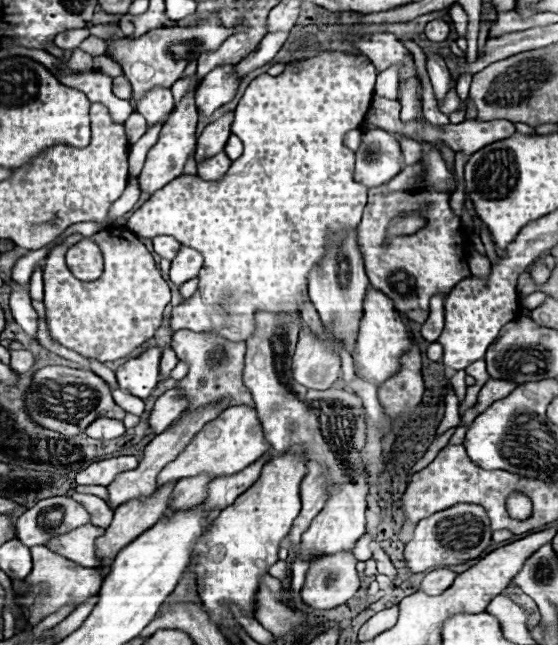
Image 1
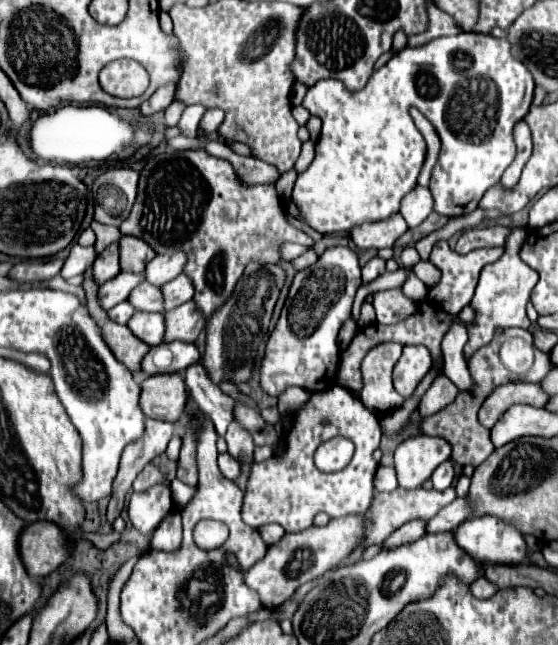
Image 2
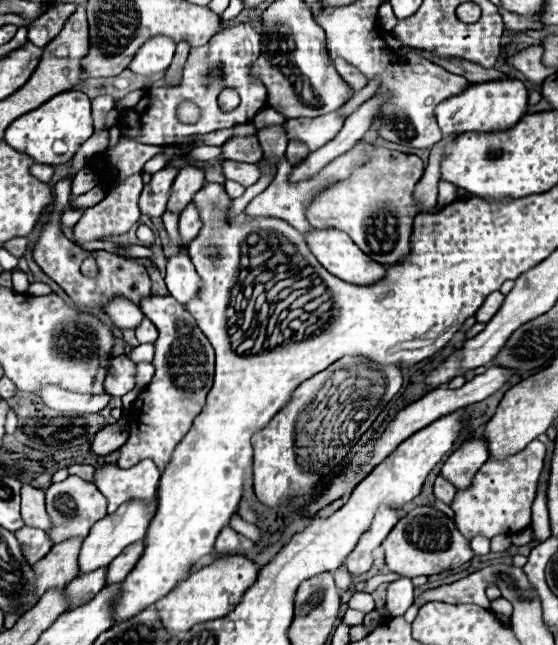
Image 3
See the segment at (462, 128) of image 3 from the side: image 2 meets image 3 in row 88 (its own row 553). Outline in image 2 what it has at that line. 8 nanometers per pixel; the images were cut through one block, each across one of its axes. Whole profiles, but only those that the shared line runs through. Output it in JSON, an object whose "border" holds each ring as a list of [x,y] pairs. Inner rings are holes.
{"border":[[[474,516],[474,518],[470,518],[470,522],[462,522],[462,526],[458,526],[458,530],[454,530],[452,534],[454,534],[454,542],[462,550],[466,550],[466,554],[470,554],[470,558],[476,560],[476,564],[480,568],[480,574],[484,574],[482,562],[518,564],[518,562],[524,562],[526,554],[528,554],[528,548],[526,548],[526,542],[524,542],[522,534],[514,526],[502,522],[500,518]]]}

